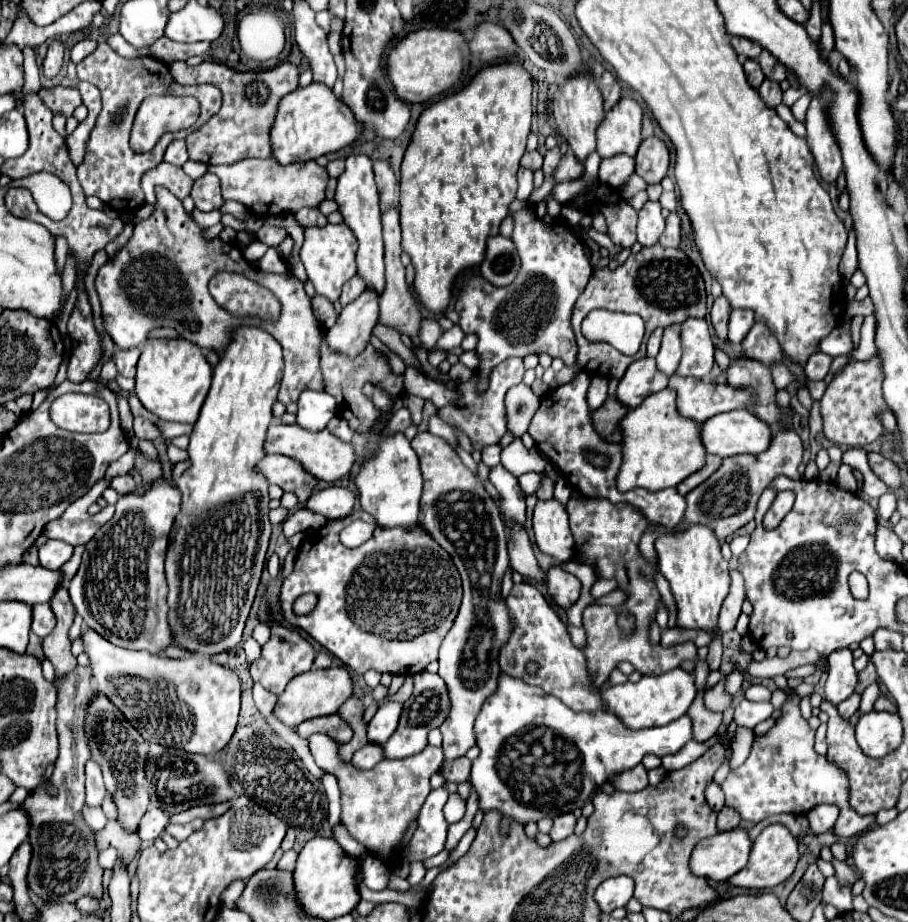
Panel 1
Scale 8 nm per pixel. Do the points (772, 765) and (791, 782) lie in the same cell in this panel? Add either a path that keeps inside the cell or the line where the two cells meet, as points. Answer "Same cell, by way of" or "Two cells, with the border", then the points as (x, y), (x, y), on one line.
Same cell, by way of (782, 775)

